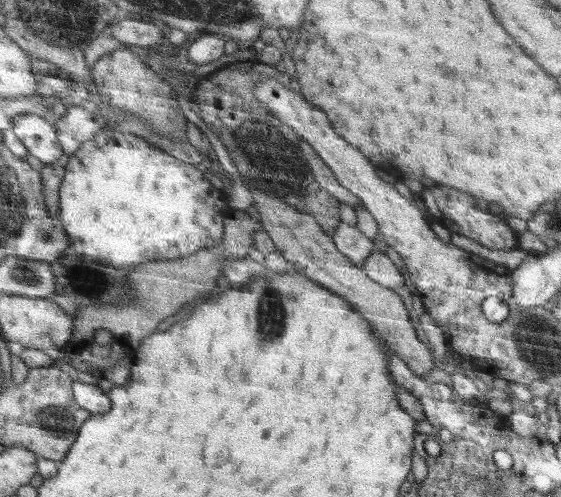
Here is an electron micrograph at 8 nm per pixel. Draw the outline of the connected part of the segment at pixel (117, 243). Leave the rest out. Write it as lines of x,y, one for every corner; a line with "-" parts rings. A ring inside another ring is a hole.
105,128
98,133
95,140
87,141
74,155
70,157
70,161
66,165
67,176
63,183
61,190
61,216
63,223
65,223
65,229
73,241
74,249
77,254
83,254
87,257
99,258
99,260
113,264
117,268
123,268
123,266
133,266
133,264
148,264
151,262
165,261
165,260
178,260
183,259
189,254
199,252
203,248
209,248
209,246
219,246
223,244
225,240
225,222
232,218
233,211
231,210
231,204
229,204
229,195
222,190
220,184
214,179
213,176
209,176
208,173
197,169
192,163
186,162
183,158
177,158
175,155
168,153
162,147
153,145
153,141
149,143
149,139
146,137
140,137
135,133
124,133
123,131
117,131
113,128

